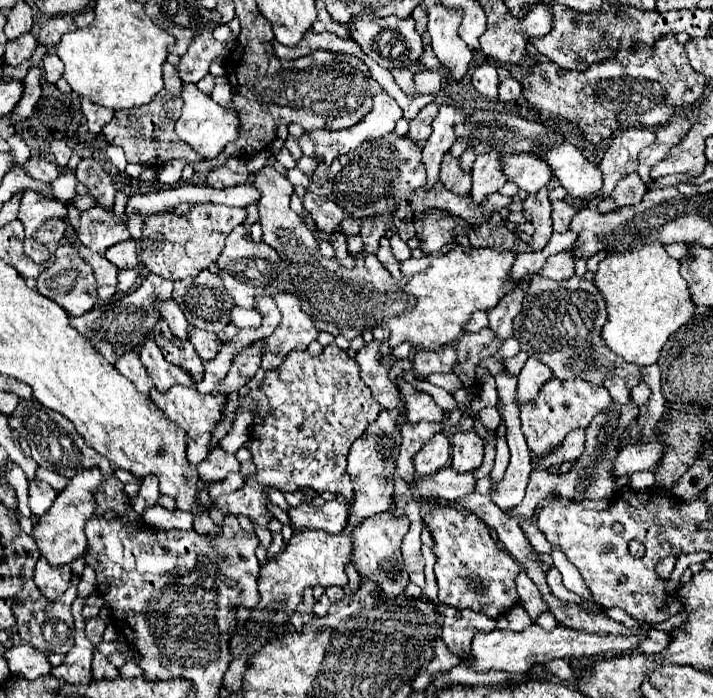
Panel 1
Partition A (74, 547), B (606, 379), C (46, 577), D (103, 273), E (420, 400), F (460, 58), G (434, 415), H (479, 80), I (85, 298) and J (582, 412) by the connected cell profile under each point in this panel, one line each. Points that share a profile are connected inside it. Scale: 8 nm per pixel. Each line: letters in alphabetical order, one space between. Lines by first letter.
A
B
C
D
E G
F
H
I
J

